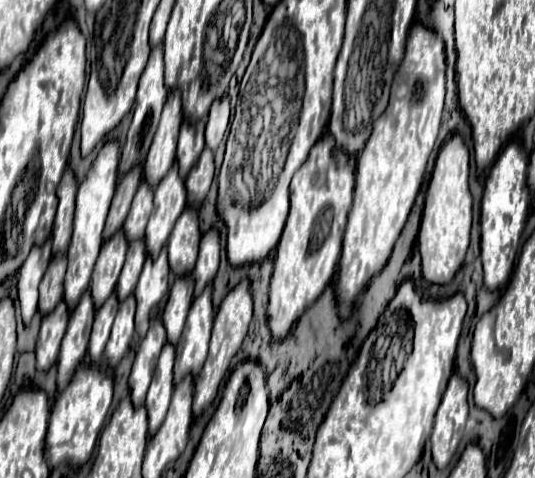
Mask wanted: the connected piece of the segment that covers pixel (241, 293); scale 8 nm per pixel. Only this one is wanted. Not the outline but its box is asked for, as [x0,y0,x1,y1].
[194,279,252,417]

